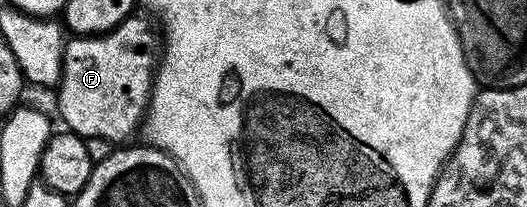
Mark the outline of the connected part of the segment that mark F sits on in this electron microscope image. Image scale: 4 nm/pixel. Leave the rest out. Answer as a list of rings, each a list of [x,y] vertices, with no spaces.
[[[136,17],[125,18],[104,34],[72,36],[65,41],[56,106],[60,109],[61,120],[68,125],[65,127],[85,140],[105,138],[108,142],[116,142],[112,144],[127,143],[131,139],[128,137],[135,130],[137,133],[146,117],[148,99],[152,96],[152,79],[158,65],[158,30],[151,17]]]

